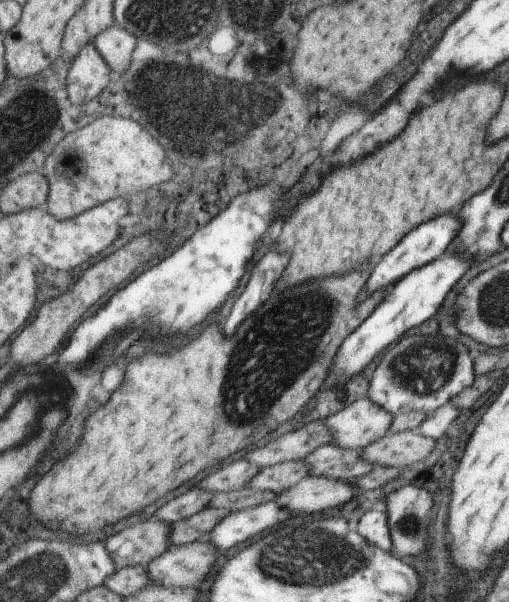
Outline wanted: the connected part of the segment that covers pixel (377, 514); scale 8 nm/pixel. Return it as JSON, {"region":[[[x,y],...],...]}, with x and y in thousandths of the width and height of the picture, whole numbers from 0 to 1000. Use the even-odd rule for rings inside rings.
{"region":[[[735,842],[709,860],[701,884],[739,909],[766,917],[770,909],[762,857],[754,844]]]}

